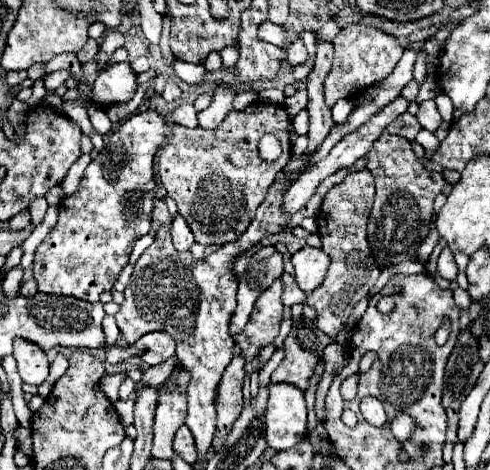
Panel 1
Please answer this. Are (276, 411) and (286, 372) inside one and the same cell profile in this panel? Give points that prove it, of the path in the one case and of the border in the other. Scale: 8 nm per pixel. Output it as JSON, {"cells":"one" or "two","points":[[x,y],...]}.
{"cells":"two","points":[[271,384],[288,383],[297,387],[298,390],[304,392]]}

